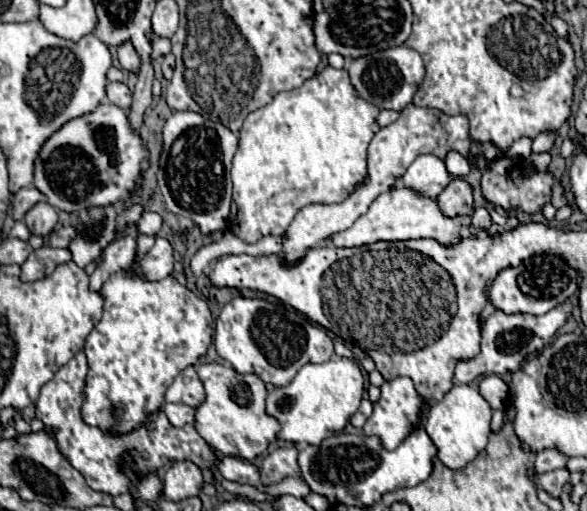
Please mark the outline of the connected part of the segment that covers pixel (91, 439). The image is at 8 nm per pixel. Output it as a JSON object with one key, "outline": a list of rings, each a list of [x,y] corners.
{"outline":[[[79,351],[67,365],[63,365],[51,383],[47,383],[41,389],[41,395],[35,403],[37,419],[41,419],[55,435],[55,441],[59,443],[59,449],[63,455],[71,461],[71,465],[83,475],[85,483],[93,491],[109,493],[109,495],[121,495],[127,493],[135,483],[137,475],[147,475],[151,471],[157,471],[167,461],[193,461],[201,469],[209,469],[215,465],[215,453],[205,443],[205,439],[197,433],[197,429],[189,423],[185,427],[173,427],[163,411],[159,411],[155,417],[151,417],[141,429],[123,435],[123,437],[109,437],[101,433],[97,427],[89,427],[81,419],[81,403],[83,403],[83,385],[87,375],[87,359],[85,353]]]}

